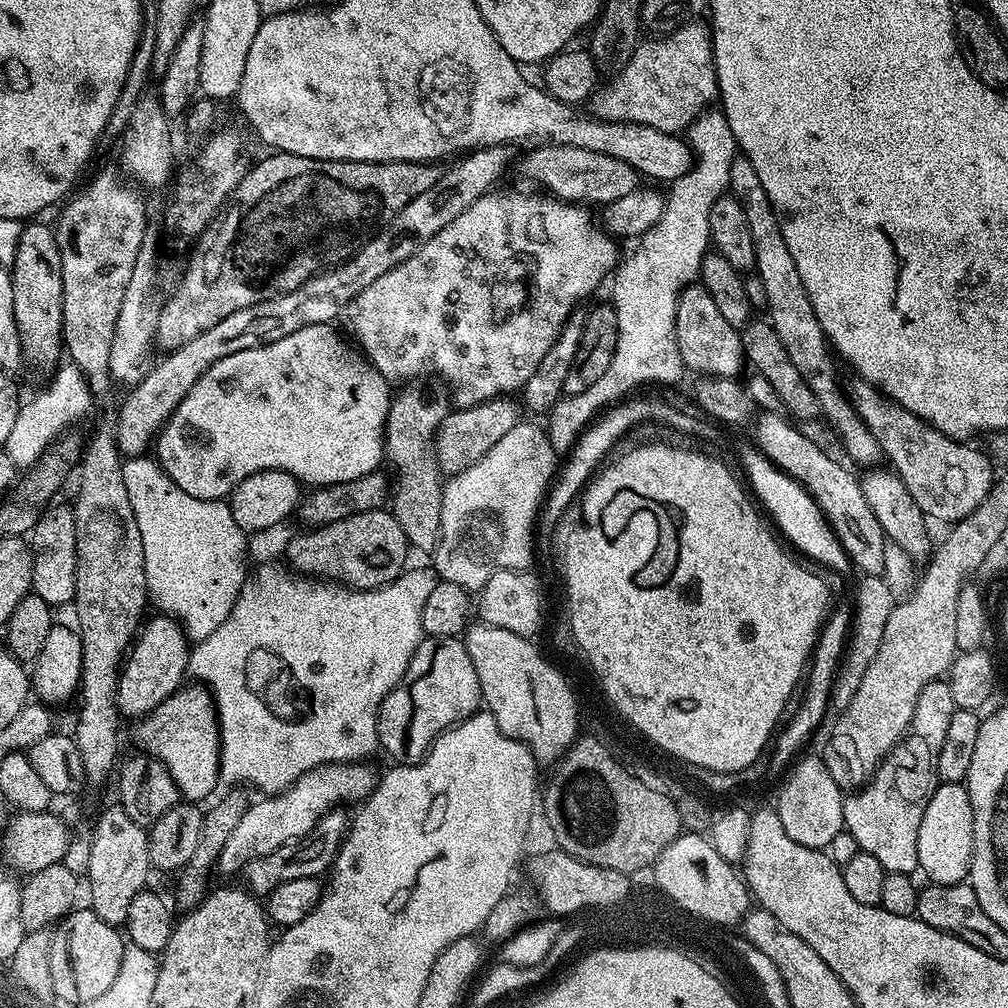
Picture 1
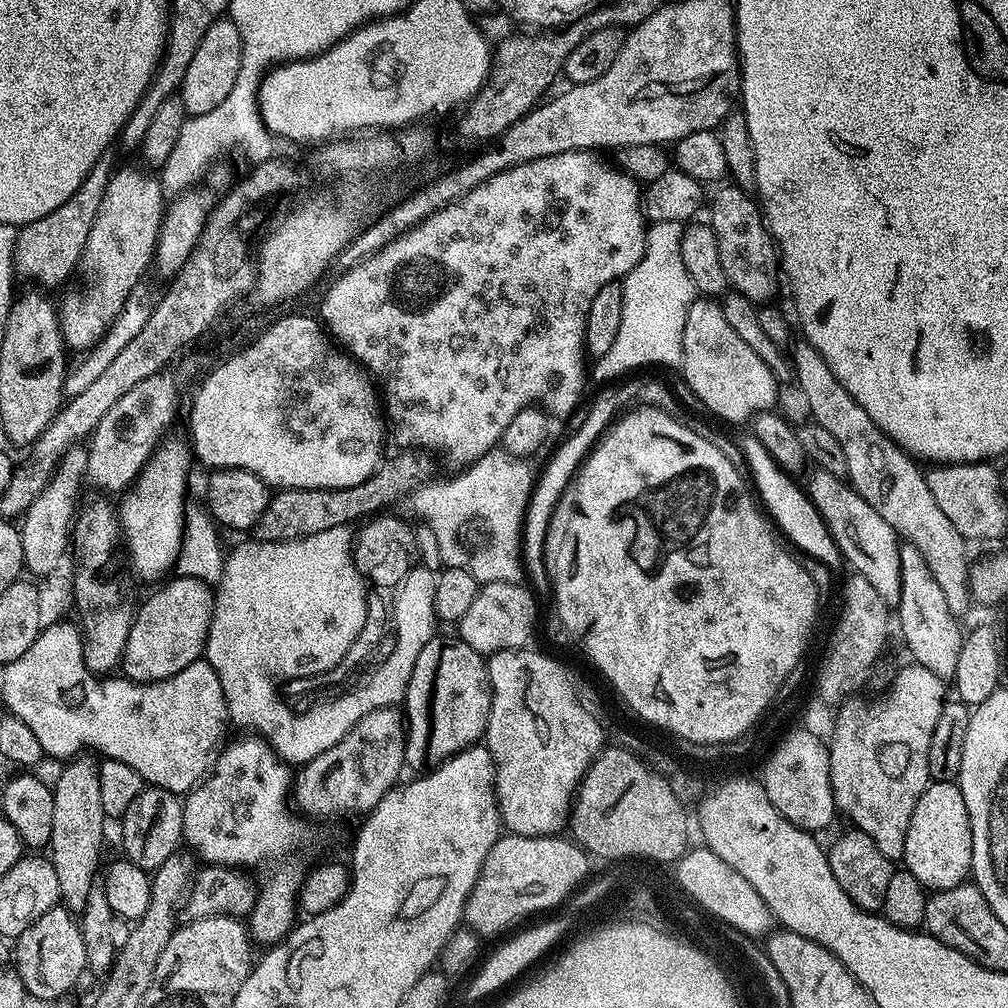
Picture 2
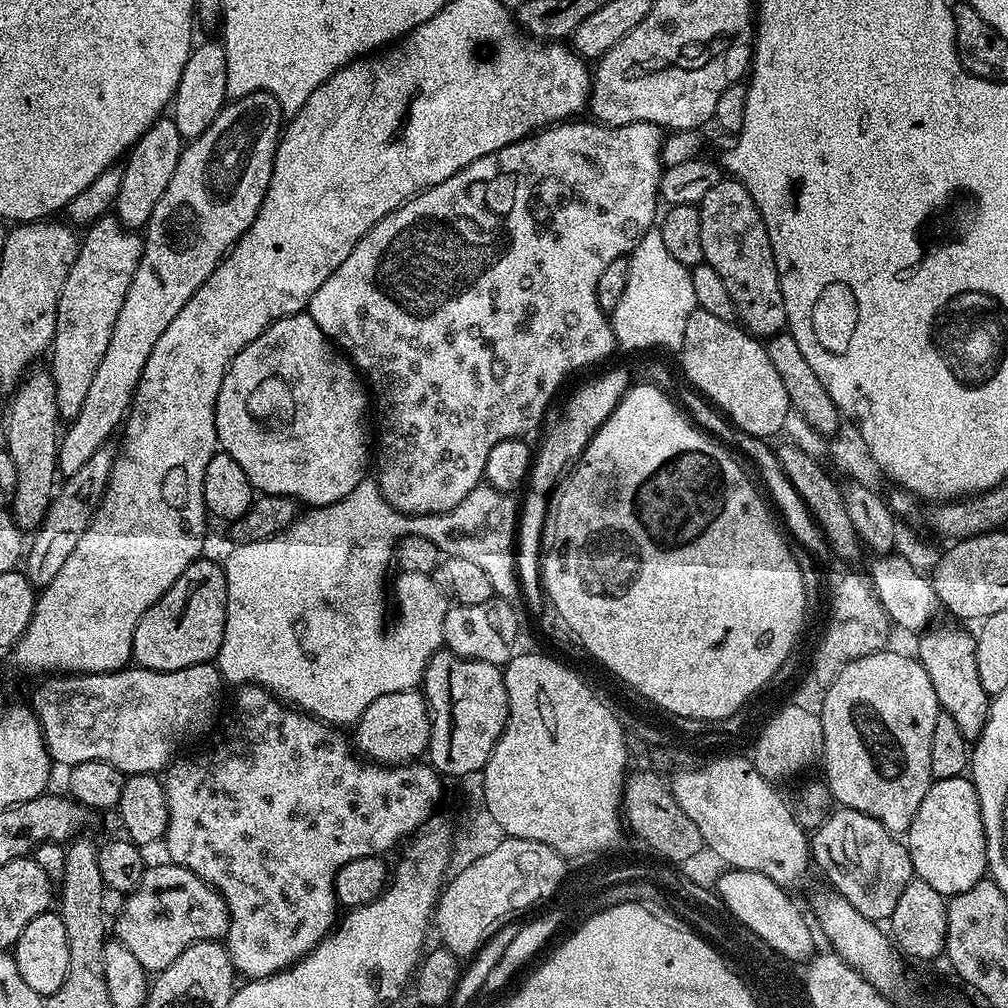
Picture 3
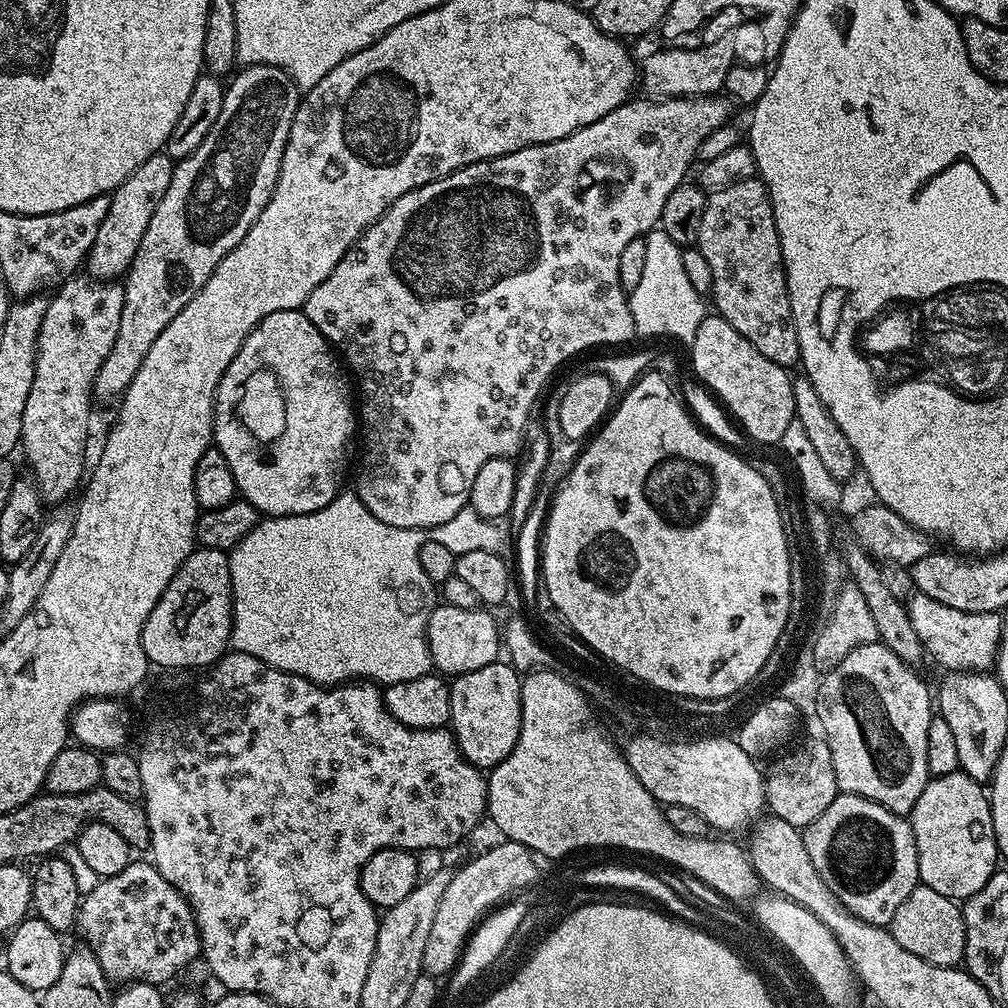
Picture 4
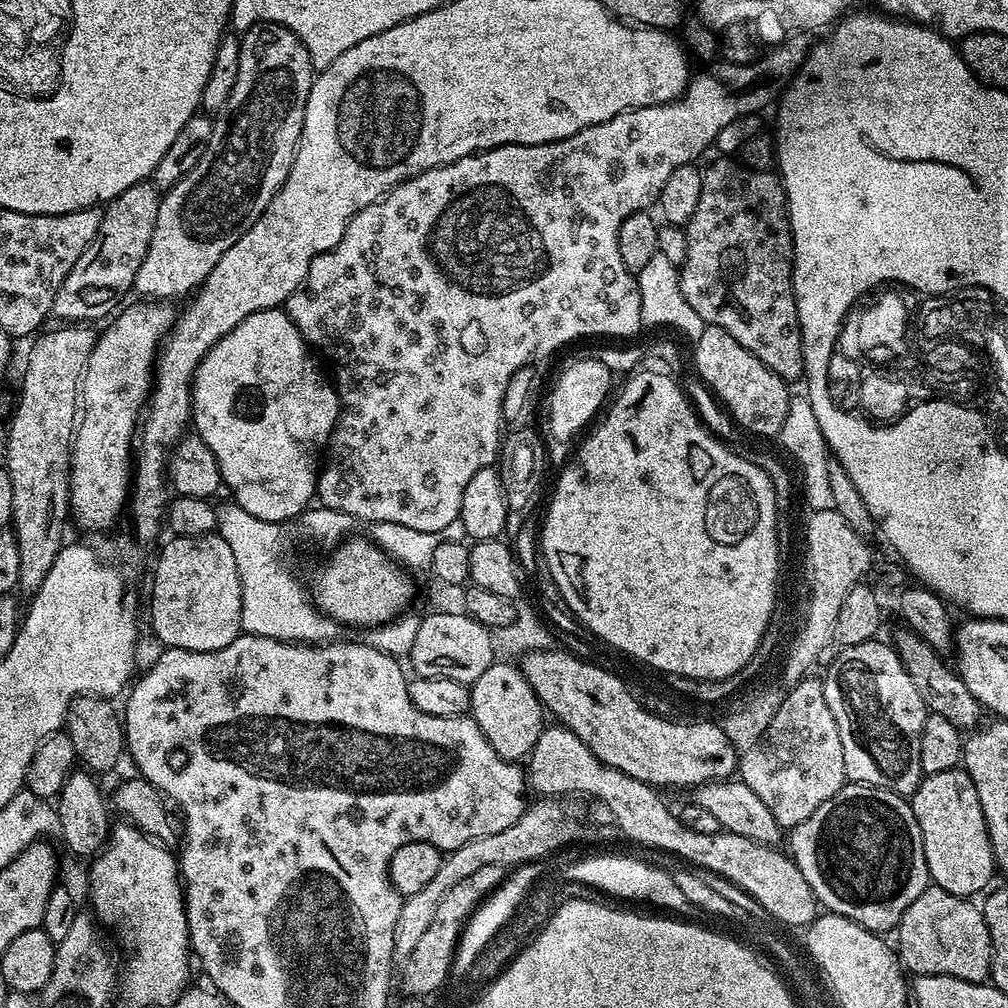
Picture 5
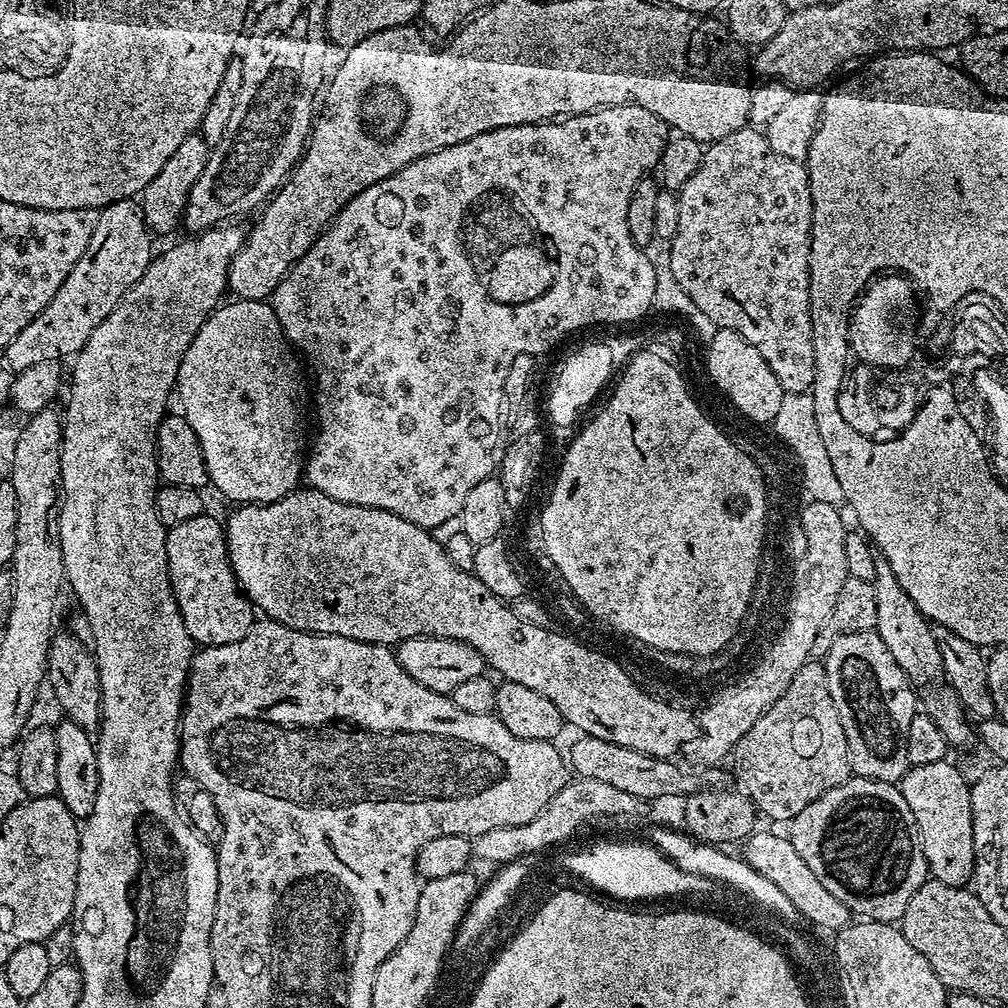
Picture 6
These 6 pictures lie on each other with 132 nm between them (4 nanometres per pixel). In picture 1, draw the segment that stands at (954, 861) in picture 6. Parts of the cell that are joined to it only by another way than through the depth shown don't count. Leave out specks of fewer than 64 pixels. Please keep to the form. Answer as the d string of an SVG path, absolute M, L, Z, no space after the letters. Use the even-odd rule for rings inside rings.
M937 783L918 830L918 868L934 884L959 884L972 867L972 803L963 783Z

